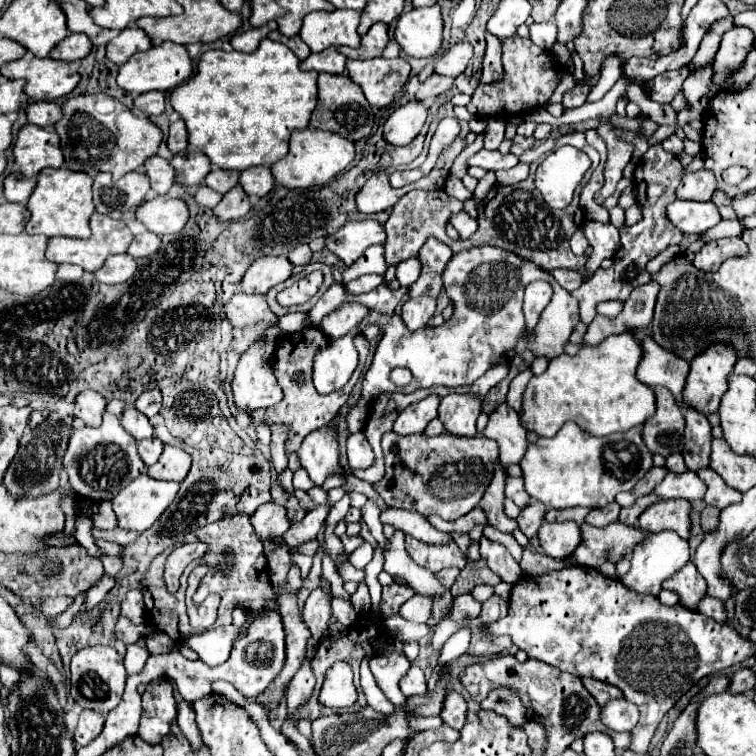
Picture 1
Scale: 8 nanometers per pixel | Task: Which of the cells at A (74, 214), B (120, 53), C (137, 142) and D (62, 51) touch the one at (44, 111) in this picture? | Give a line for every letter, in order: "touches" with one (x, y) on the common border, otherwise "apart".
A: apart
B: apart
C: touches (61, 117)
D: apart

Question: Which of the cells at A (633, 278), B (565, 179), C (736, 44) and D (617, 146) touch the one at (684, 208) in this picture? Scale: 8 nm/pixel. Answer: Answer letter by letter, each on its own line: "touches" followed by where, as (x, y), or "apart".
A: touches (670, 220)
B: apart
C: apart
D: apart

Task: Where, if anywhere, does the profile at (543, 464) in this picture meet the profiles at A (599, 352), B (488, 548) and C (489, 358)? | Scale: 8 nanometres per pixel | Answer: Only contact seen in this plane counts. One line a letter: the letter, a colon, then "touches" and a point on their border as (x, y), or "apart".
A: touches (586, 430)
B: apart
C: apart

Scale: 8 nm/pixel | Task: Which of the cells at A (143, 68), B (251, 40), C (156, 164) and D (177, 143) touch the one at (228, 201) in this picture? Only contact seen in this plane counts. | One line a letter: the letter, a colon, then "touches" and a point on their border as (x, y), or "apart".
A: apart
B: apart
C: apart
D: apart

